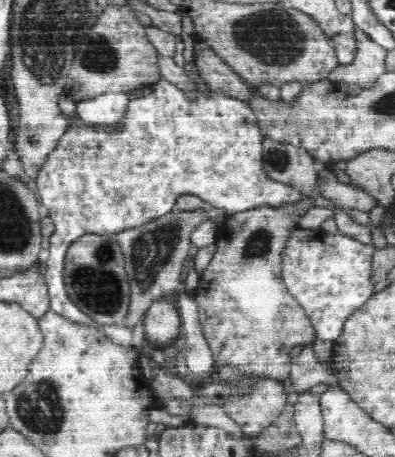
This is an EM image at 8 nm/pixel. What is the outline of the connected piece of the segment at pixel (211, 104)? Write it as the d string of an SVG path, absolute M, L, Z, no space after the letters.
M164 79L147 88L142 97L129 101L129 114L124 114L125 130L121 130L121 134L109 134L107 129L93 130L93 125L87 124L78 123L69 127L56 149L41 165L34 181L44 213L55 225L49 237L50 246L43 256L47 264L44 277L50 296L50 309L71 322L97 325L111 337L111 341L127 347L140 347L139 344L143 344L146 338L143 323L132 329L123 324L98 324L77 308L65 290L65 256L77 238L87 233L117 233L164 217L173 212L177 198L184 194L195 195L230 214L255 210L263 205L278 207L296 204L307 197L295 186L267 176L262 162L263 138L257 128L257 117L253 116L247 103L220 90L213 90L209 98L205 96L197 102L191 102L183 91L175 83Z

